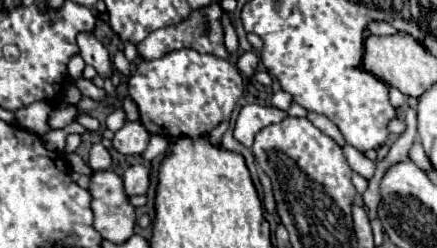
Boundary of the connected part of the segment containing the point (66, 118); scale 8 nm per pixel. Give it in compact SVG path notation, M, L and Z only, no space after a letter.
M67 107L67 109L53 109L49 119L47 119L47 125L49 129L63 129L67 127L77 115L77 109L75 107Z

